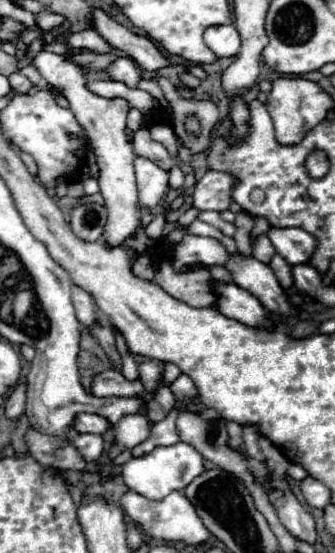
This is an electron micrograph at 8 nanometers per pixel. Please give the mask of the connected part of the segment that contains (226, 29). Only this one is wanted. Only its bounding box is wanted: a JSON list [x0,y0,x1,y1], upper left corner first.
[204,25,240,57]

